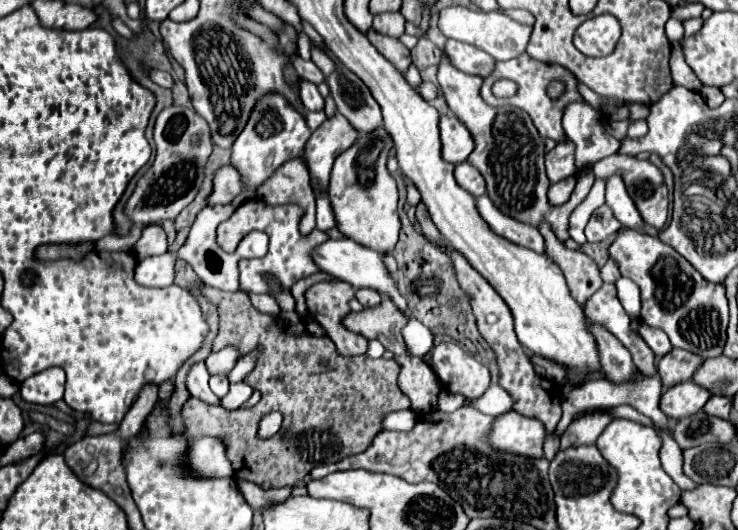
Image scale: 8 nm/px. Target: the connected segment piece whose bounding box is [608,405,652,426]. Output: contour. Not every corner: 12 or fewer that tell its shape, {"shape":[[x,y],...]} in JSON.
{"shape":[[629,405],[608,409],[614,418],[652,426],[652,420]]}

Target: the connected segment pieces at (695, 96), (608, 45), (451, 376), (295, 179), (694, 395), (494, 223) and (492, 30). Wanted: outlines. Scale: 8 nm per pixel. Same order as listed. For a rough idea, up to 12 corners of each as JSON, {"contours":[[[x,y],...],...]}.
{"contours":[[[674,86],[650,106],[648,134],[626,138],[622,154],[658,154],[680,184],[678,150],[706,106]],[[610,14],[588,18],[573,43],[586,56],[608,56],[620,38]],[[458,344],[432,348],[446,390],[478,398],[490,372]],[[302,158],[284,162],[260,188],[264,204],[300,204],[299,230],[316,226]],[[692,380],[664,390],[660,410],[674,420],[704,408],[712,394]],[[486,194],[476,198],[480,216],[496,234],[544,254],[536,228],[504,214]],[[440,10],[446,38],[496,60],[526,50],[532,26],[504,12]]]}

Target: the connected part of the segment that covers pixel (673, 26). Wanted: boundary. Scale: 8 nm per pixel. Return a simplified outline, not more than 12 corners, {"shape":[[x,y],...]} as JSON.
{"shape":[[676,18],[666,22],[666,36],[668,40],[682,42],[684,28],[682,22]]}

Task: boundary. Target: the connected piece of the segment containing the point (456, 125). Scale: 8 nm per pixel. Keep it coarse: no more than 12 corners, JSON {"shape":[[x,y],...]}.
{"shape":[[440,116],[442,158],[460,164],[474,140],[456,116]]}

